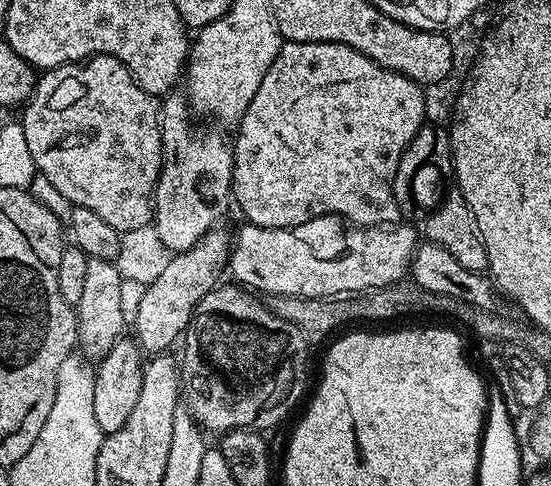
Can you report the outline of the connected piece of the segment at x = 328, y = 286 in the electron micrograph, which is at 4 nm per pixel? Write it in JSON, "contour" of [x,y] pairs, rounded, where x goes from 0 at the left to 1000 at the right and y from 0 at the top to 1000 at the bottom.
{"contour":[[[577,444],[554,457],[541,473],[532,469],[483,469],[443,459],[443,469],[425,479],[419,504],[416,560],[425,582],[465,603],[494,609],[544,609],[583,613],[639,601],[668,601],[673,593],[697,593],[726,582],[740,566],[746,531],[753,523],[753,477],[733,457],[715,465],[653,469],[632,465],[613,444]]]}

